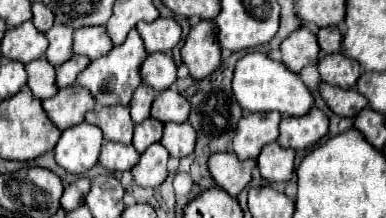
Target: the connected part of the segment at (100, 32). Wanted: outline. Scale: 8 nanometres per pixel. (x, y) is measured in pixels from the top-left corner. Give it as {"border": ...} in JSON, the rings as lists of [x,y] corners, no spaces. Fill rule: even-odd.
{"border":[[[92,26],[92,28],[80,28],[74,32],[74,54],[88,56],[90,60],[96,60],[100,56],[106,56],[108,50],[112,50],[112,42],[108,40],[108,34],[104,32],[104,26]]]}

